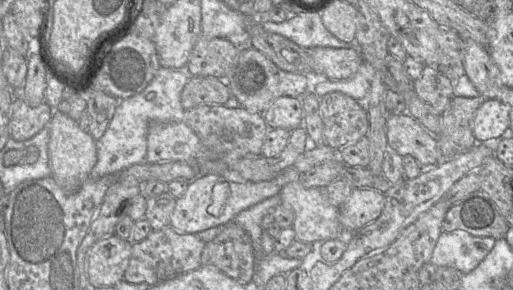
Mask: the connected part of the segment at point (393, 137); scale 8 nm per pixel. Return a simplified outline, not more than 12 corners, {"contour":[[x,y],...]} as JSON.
{"contour":[[407,112],[387,116],[388,150],[423,167],[440,162],[437,138]]}

